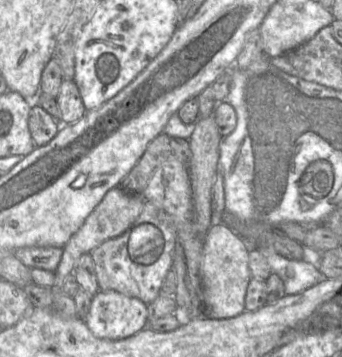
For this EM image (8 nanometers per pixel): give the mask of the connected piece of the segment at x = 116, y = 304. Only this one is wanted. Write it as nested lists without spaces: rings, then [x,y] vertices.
[[[99,290],[84,322],[96,338],[125,339],[148,327],[147,306],[138,298]]]

